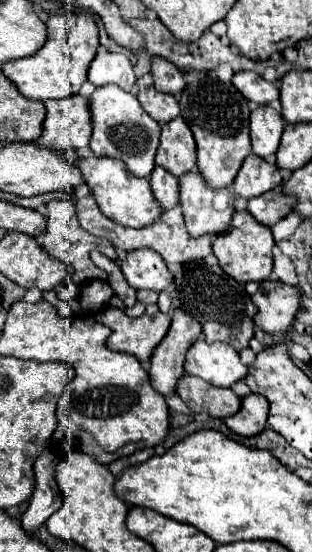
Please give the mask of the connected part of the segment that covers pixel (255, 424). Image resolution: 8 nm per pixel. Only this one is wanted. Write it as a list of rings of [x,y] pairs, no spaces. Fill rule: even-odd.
[[[249,393],[247,397],[243,397],[241,409],[235,415],[227,417],[225,423],[233,433],[243,437],[253,437],[265,429],[267,415],[269,415],[267,399],[263,395]]]

